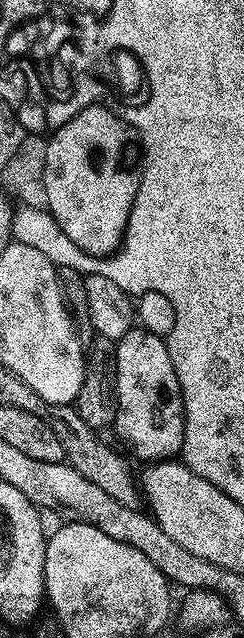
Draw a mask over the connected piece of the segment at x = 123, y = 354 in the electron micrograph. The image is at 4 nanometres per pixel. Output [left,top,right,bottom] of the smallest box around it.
[112,328,184,463]

